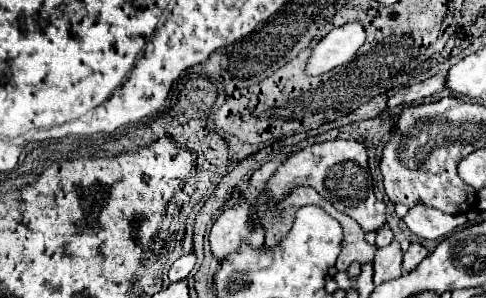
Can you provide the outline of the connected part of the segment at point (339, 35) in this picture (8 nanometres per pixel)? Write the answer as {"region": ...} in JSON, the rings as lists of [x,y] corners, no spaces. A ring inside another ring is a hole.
{"region":[[[360,21],[346,23],[332,29],[312,51],[306,73],[322,75],[338,65],[346,65],[354,59],[356,51],[366,43],[366,29]]]}

